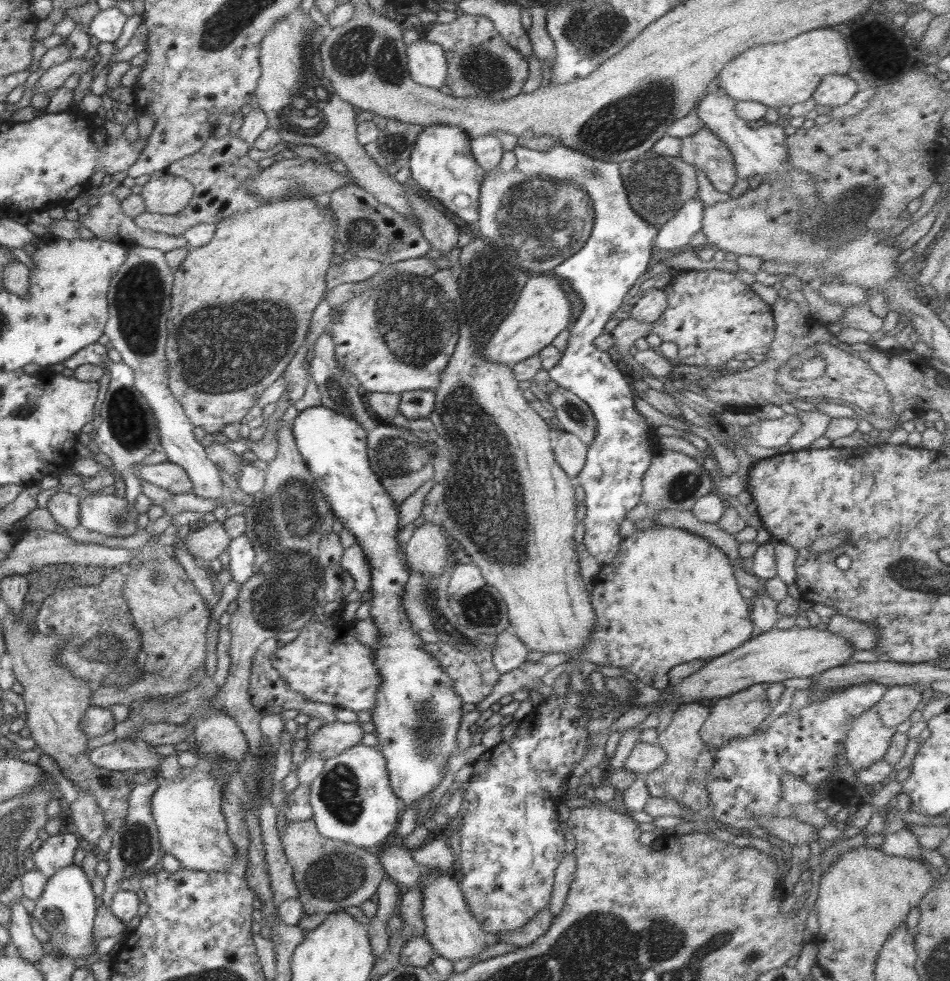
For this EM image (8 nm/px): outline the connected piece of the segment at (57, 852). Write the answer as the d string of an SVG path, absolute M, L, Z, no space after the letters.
M59 833L56 836L43 836L43 843L30 856L35 867L47 878L50 878L58 870L68 866L74 860L74 852L80 846L80 838L77 834Z

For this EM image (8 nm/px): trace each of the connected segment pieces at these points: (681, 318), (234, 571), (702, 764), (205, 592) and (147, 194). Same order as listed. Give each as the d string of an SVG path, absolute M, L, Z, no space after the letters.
M719 269L681 270L676 271L670 282L663 280L662 276L659 277L661 281L658 287L666 293L668 308L665 314L653 323L651 333L658 335L663 342L673 342L678 345L676 364L716 367L725 365L741 353L767 355L770 352L775 335L771 306L758 297L753 286L741 282L734 273Z
M244 534L233 538L227 548L230 555L228 571L232 580L243 585L254 571L255 552L250 539Z
M696 701L681 704L673 712L670 724L659 732L656 744L666 751L666 762L653 772L640 775L650 796L658 798L667 794L692 813L708 809L708 794L704 788L704 781L714 763L714 757L706 743L702 742L699 730L708 718L709 711L709 707L700 705Z
M178 542L178 547L175 548L178 563L180 563L180 565L184 568L188 578L198 589L198 592L203 596L203 599L208 600L209 605L214 606L218 600L220 600L220 595L214 593L212 581L208 577L208 570L203 569L201 563L192 558L192 556L188 553L189 552L182 547L182 544Z
M164 169L151 172L150 180L142 185L141 194L146 211L177 215L190 202L194 191L191 182Z

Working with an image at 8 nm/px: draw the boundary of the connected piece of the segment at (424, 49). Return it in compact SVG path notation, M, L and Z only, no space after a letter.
M419 39L407 45L408 72L414 82L426 88L440 89L447 84L448 65L440 45Z

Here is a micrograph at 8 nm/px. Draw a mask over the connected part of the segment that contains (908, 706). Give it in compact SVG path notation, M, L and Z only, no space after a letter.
M896 685L887 687L884 696L872 709L879 714L886 728L894 728L910 718L921 700L921 691L917 687Z

